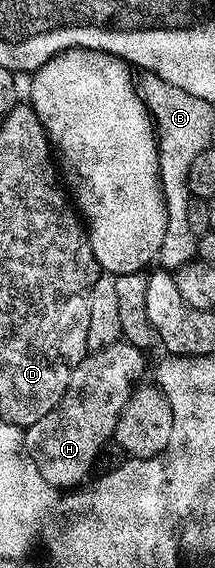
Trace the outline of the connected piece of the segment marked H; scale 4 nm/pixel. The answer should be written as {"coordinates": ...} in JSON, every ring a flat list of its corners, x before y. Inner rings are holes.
{"coordinates":[[123,340,101,350,91,351,80,361,78,368,74,368,62,400,58,400,58,404,54,404,54,408,50,408,50,412,46,412,42,420,30,424,24,430,24,449,34,460,34,464,38,464,38,472,42,472,42,476,52,487,74,486,94,470,96,457,115,435,120,413,128,403,134,387,141,381,140,373,144,370,144,358,145,351]]}

